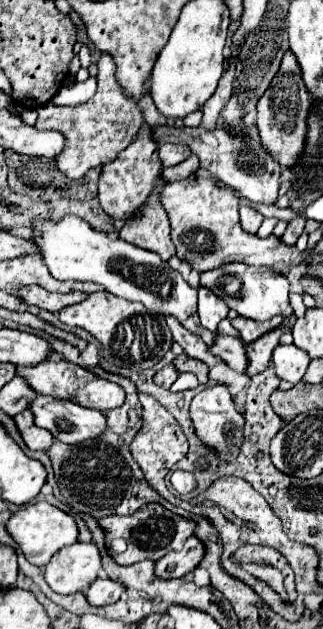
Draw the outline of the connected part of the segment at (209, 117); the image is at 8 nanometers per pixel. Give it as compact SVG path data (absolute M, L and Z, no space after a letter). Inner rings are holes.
M240 52L236 55L236 57L231 59L228 69L222 74L222 77L219 80L216 91L203 105L203 118L201 126L206 126L209 129L216 126L221 110L233 94L235 68L239 55Z

